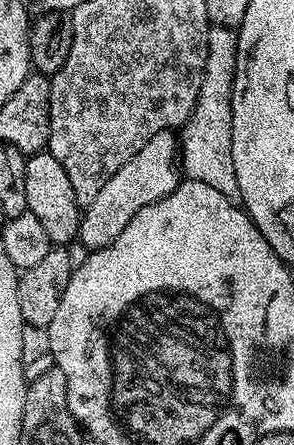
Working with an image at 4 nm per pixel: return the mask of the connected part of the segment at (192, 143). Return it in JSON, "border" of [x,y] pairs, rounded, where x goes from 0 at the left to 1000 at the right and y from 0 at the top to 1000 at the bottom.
{"border":[[[714,58],[704,83],[704,137],[697,162],[684,169],[684,198],[643,270],[609,294],[609,375],[639,400],[690,407],[690,416],[718,416],[718,425],[745,425],[762,438],[776,429],[813,429],[799,398],[799,371],[786,362],[786,209],[793,175],[806,153],[806,70],[786,61]]]}

